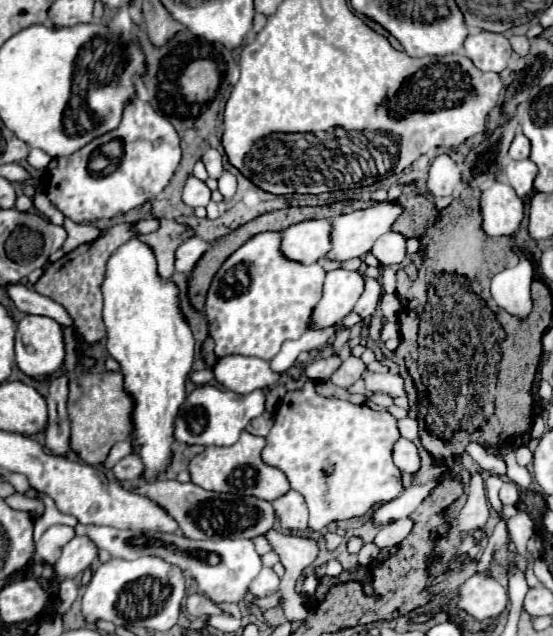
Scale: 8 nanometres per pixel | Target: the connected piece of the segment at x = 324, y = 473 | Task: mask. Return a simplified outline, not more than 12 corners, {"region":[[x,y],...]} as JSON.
{"region":[[315,394],[281,400],[261,458],[309,530],[399,494],[397,420]]}

